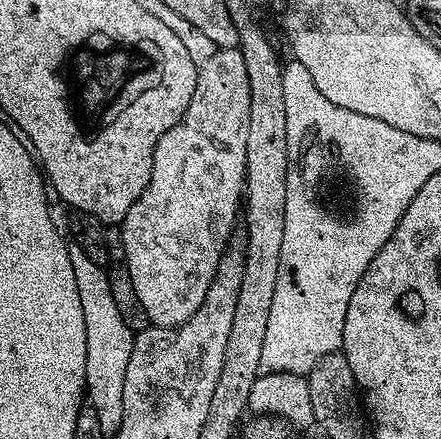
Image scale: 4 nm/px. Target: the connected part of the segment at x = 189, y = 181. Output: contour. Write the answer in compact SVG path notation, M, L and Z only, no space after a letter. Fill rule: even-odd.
M218 48L216 52L205 61L203 65L198 66L199 74L197 75L197 87L193 91L193 99L189 99L189 107L185 107L185 115L181 115L181 119L173 127L169 127L169 131L165 131L165 135L161 135L161 139L157 139L157 147L153 151L153 171L149 175L149 183L145 187L145 191L141 191L141 195L133 203L133 207L129 207L129 211L125 215L125 219L121 222L121 230L123 229L123 257L129 275L131 276L131 286L133 291L137 291L137 299L141 299L141 307L145 307L145 315L149 315L152 326L160 329L173 329L175 326L185 323L197 311L197 307L201 307L201 303L205 303L205 295L209 291L209 285L213 283L213 275L217 271L217 265L221 263L221 255L229 247L229 242L232 240L231 232L235 229L235 221L241 217L241 202L244 200L244 186L247 172L245 171L245 142L249 132L249 75L245 75L245 59L238 51L238 48L223 49Z

